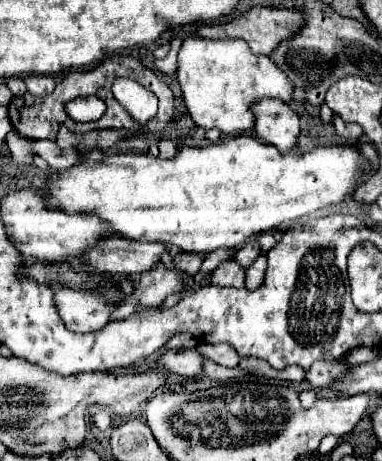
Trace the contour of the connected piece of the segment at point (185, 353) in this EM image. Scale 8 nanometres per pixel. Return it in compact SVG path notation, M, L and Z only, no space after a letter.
M194 346L194 348L180 348L180 350L168 350L166 354L160 356L158 364L166 366L168 372L194 378L194 376L202 374L204 356L198 352L198 346Z

